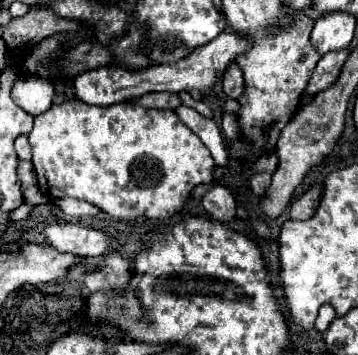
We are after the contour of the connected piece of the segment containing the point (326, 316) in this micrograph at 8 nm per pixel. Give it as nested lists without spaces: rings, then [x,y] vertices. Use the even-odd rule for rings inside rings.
[[[326,303],[326,305],[322,305],[322,307],[320,307],[320,313],[318,313],[318,319],[316,319],[316,325],[314,325],[314,327],[316,327],[318,331],[322,331],[322,333],[324,333],[324,331],[328,329],[328,325],[332,323],[332,319],[334,319],[334,317],[336,317],[334,307],[332,307],[330,303]]]

